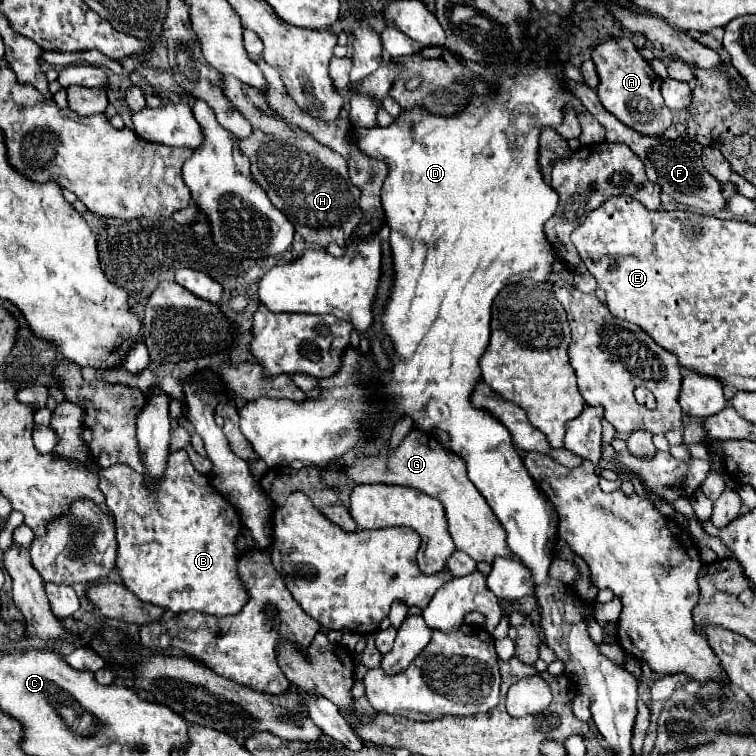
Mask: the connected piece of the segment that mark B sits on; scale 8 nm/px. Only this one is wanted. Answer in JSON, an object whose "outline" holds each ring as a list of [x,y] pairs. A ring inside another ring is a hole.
{"outline":[[[185,450],[171,454],[167,472],[159,484],[147,486],[143,476],[133,468],[127,468],[127,464],[115,464],[101,470],[99,476],[99,490],[117,524],[119,550],[115,568],[123,578],[123,584],[135,596],[177,614],[197,610],[211,616],[233,616],[245,606],[247,592],[239,582],[235,558],[235,538],[241,530],[241,520],[235,508],[207,482],[207,476],[193,468]]]}

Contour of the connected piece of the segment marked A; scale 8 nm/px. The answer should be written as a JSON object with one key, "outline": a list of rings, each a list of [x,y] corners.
{"outline":[[[609,38],[593,50],[593,64],[599,74],[597,96],[605,110],[619,118],[629,128],[637,130],[643,136],[663,134],[673,124],[671,110],[663,104],[661,98],[661,78],[653,72],[649,62],[641,58],[637,46],[629,38]]]}

